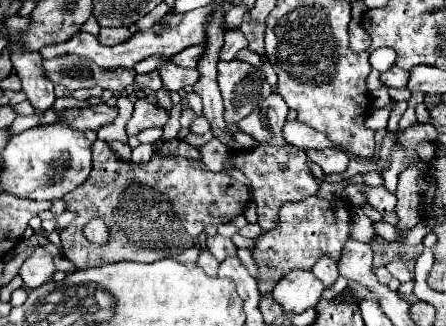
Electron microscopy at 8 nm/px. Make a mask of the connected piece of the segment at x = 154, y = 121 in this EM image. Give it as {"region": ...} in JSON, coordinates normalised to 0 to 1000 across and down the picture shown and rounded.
{"region":[[[309,304],[300,347],[296,347],[291,371],[283,377],[283,408],[287,408],[287,420],[300,420],[332,390],[368,390],[377,359],[381,353],[372,334],[354,334],[350,322],[332,316],[327,304]]]}

